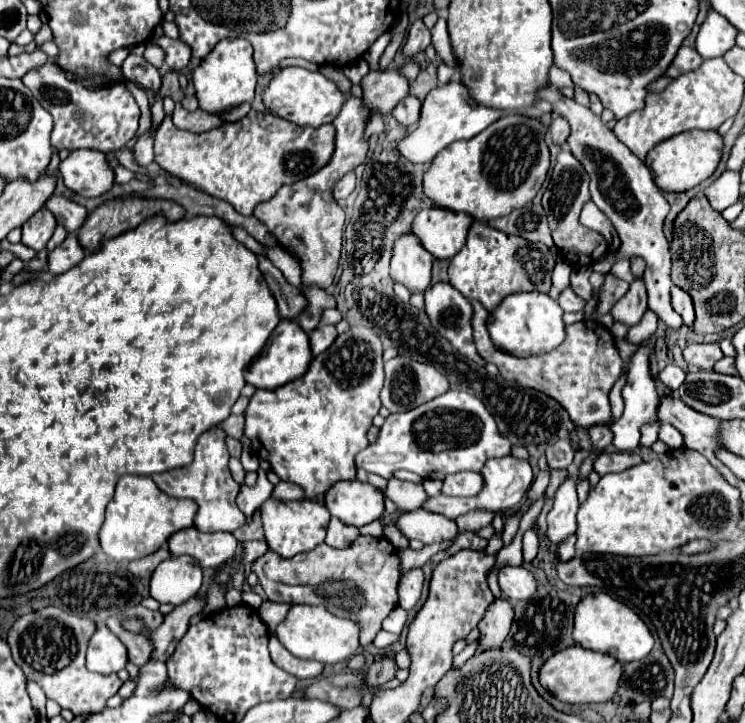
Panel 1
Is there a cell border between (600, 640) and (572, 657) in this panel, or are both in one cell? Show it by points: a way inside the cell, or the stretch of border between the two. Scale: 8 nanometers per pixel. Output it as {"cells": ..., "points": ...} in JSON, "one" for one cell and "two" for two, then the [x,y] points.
{"cells":"two","points":[[577,644],[592,651],[612,655],[612,657],[615,657],[623,664]]}

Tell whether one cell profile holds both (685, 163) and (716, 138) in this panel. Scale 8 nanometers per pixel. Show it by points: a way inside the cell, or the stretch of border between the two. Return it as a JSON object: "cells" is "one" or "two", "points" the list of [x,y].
{"cells":"one","points":[[700,153]]}

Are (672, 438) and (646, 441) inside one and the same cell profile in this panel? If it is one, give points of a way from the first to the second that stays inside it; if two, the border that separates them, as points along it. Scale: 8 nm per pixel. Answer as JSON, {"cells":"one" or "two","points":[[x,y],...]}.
{"cells":"two","points":[[658,440],[658,431],[660,431],[660,424]]}

